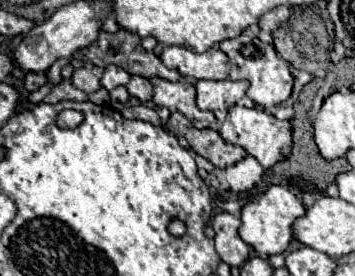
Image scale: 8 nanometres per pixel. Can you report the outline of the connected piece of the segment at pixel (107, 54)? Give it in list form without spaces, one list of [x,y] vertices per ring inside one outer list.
[[[118,30],[116,34],[102,34],[96,44],[86,48],[86,58],[94,66],[108,66],[116,64],[124,68],[128,74],[138,74],[144,78],[160,76],[166,80],[180,80],[180,74],[166,68],[154,52],[148,52],[140,44],[140,36],[128,30]]]

